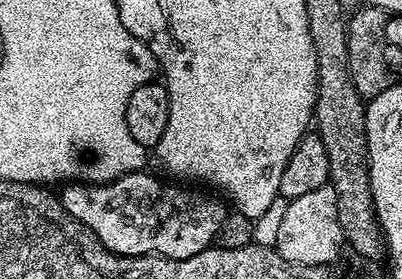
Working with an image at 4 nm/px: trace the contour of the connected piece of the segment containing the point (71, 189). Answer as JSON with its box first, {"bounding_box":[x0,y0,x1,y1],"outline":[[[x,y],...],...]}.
{"bounding_box":[59,170,227,260],"outline":[[[145,170],[132,172],[106,184],[69,182],[59,192],[59,199],[67,214],[83,222],[83,226],[90,228],[95,238],[107,246],[107,250],[120,256],[162,256],[168,260],[182,260],[210,247],[217,239],[219,226],[223,226],[223,218],[227,215],[226,205],[216,195],[204,196],[201,192],[192,192],[189,186],[164,184],[147,173]]]}

